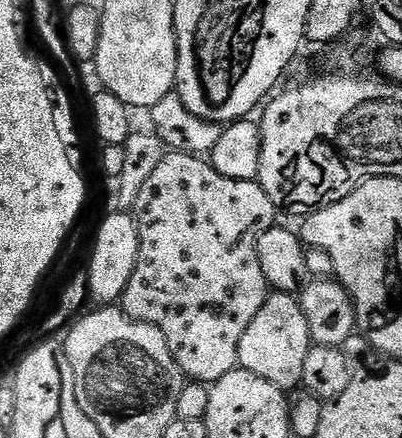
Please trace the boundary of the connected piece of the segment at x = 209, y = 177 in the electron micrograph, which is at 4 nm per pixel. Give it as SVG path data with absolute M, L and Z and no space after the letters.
M172 151L165 153L161 163L154 168L153 175L146 180L140 195L137 196L133 216L135 222L139 225L139 254L137 255L137 263L133 267L133 275L123 292L121 308L135 321L152 325L162 331L169 343L169 351L181 367L184 378L195 383L214 383L237 368L241 335L245 335L249 323L253 323L257 311L261 311L261 307L269 296L265 271L261 271L261 259L257 259L257 243L261 239L261 235L265 235L265 231L273 228L276 212L277 206L273 203L273 199L269 199L269 195L265 195L265 191L259 186L258 180L225 179L225 175L221 175L213 168L210 160L204 159L202 156Z

